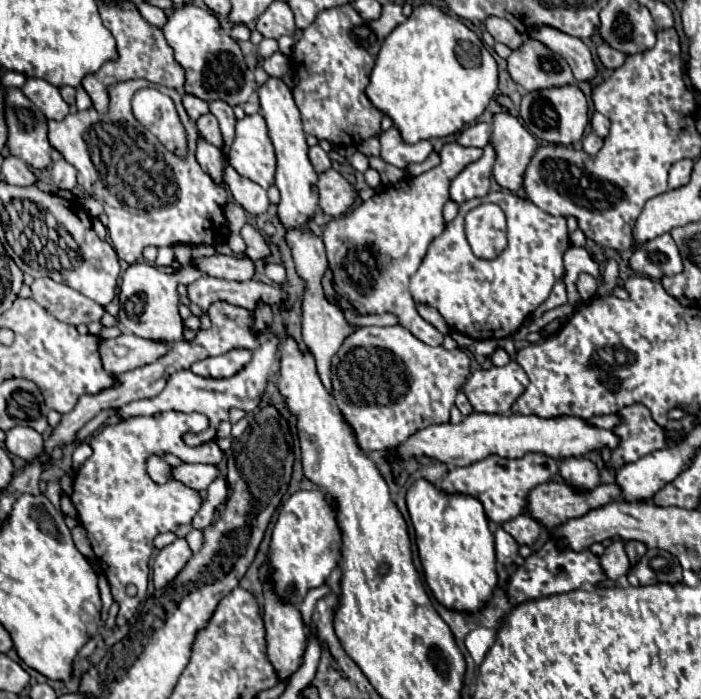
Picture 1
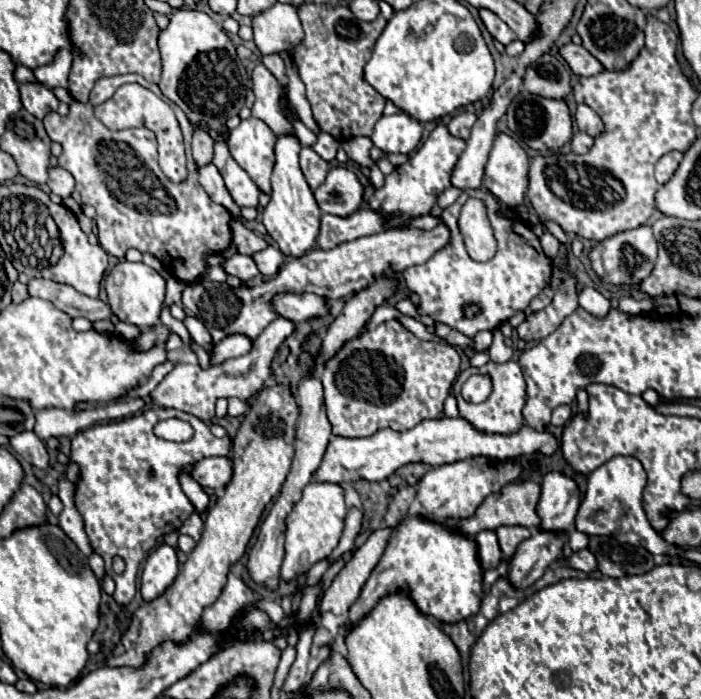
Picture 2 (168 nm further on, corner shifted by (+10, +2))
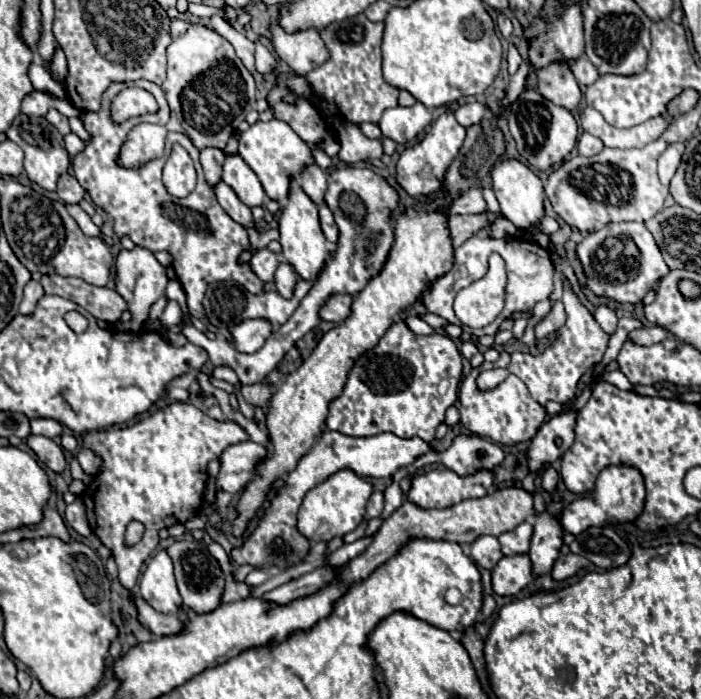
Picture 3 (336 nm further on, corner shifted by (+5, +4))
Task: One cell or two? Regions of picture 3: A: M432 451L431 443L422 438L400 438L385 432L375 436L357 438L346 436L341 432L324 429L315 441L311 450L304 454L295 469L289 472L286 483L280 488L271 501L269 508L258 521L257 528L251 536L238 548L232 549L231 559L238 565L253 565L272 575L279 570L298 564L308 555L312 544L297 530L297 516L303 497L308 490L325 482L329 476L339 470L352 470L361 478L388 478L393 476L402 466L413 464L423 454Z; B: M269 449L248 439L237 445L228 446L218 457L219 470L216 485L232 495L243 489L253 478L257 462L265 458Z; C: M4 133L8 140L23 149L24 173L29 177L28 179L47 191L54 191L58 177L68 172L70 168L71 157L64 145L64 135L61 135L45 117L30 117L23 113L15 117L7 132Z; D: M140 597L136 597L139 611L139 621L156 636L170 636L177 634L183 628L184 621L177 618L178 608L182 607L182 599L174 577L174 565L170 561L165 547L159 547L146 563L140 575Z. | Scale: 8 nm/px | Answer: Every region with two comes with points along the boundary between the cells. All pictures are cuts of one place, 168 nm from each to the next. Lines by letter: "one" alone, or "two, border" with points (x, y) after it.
A: one
B: one
C: one
D: two, border (140, 597), (157, 611), (175, 614)

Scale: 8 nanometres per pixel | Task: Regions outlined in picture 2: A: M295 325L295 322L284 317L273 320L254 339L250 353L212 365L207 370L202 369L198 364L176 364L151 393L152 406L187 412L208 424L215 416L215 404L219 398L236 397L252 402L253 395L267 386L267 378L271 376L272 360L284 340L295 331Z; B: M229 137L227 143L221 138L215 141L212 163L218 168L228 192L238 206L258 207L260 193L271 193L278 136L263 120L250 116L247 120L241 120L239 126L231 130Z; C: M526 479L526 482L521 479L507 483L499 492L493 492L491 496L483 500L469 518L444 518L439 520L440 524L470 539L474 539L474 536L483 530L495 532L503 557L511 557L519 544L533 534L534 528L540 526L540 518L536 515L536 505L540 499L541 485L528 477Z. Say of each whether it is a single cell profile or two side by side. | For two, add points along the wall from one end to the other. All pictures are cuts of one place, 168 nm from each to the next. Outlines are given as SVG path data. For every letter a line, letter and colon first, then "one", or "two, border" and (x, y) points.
A: one
B: two, border (227, 143), (227, 149), (231, 157), (249, 175), (261, 192)
C: two, border (532, 530), (524, 525), (500, 525), (495, 531)

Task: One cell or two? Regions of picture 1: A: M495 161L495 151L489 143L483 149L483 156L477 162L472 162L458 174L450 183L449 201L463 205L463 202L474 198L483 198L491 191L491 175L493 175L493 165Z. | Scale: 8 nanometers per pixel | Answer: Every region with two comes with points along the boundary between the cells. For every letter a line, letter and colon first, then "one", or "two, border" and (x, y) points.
A: one

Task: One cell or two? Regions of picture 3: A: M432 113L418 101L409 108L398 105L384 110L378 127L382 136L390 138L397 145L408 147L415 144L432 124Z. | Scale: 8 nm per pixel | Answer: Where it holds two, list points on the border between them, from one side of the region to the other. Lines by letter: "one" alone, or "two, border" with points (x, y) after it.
A: one

